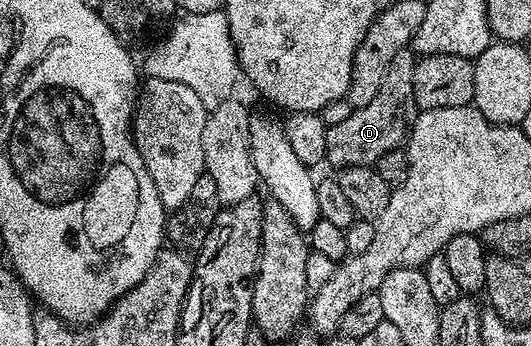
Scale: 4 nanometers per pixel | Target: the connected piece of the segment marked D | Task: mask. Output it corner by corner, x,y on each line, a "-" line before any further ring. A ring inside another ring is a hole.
409,48
399,50
391,58
391,66
381,83
379,94
367,102
367,106
352,109
350,116
327,127
327,150
325,160
334,164
334,169
376,165
379,158
388,152
396,152
406,143
411,127
409,108
413,104
413,79
418,57

